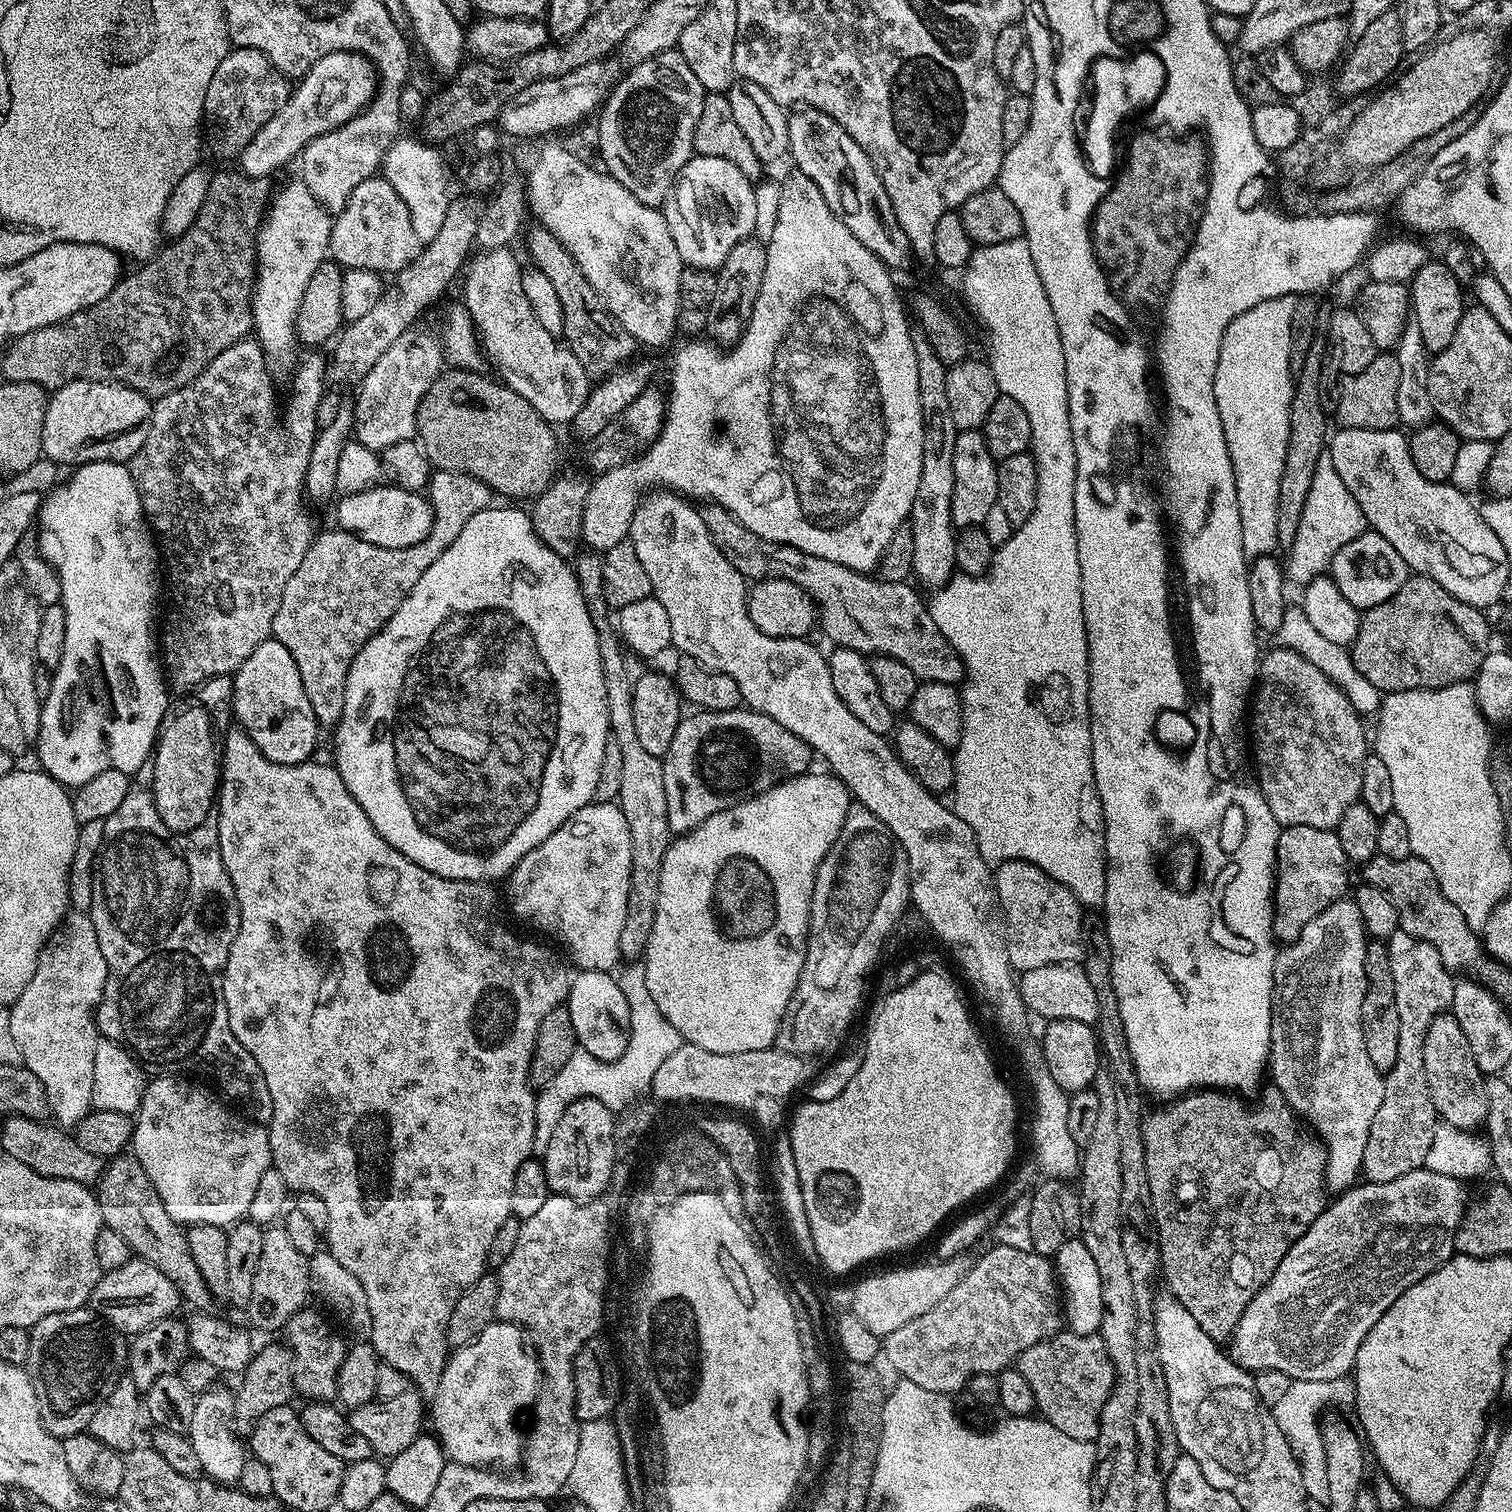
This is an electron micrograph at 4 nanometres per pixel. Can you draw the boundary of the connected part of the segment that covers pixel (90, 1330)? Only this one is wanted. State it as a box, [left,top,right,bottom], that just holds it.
[26,1306,128,1438]

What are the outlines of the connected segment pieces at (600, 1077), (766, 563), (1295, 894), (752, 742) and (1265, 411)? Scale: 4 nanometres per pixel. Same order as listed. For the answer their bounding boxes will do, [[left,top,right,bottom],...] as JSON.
[[533,962,678,1158],[700,503,965,685],[1272,826,1350,945],[662,708,814,834],[1214,296,1297,482]]

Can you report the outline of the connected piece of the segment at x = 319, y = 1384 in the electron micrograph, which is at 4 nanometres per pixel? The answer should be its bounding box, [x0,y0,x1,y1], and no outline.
[282,1306,346,1402]

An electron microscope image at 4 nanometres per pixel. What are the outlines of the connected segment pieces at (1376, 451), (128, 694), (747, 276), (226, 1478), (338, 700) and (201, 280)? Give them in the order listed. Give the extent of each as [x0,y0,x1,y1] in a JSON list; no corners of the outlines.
[[1326,427,1510,610],[34,460,170,789],[707,238,768,350],[186,1386,246,1486],[272,470,494,729],[3,170,270,398]]

